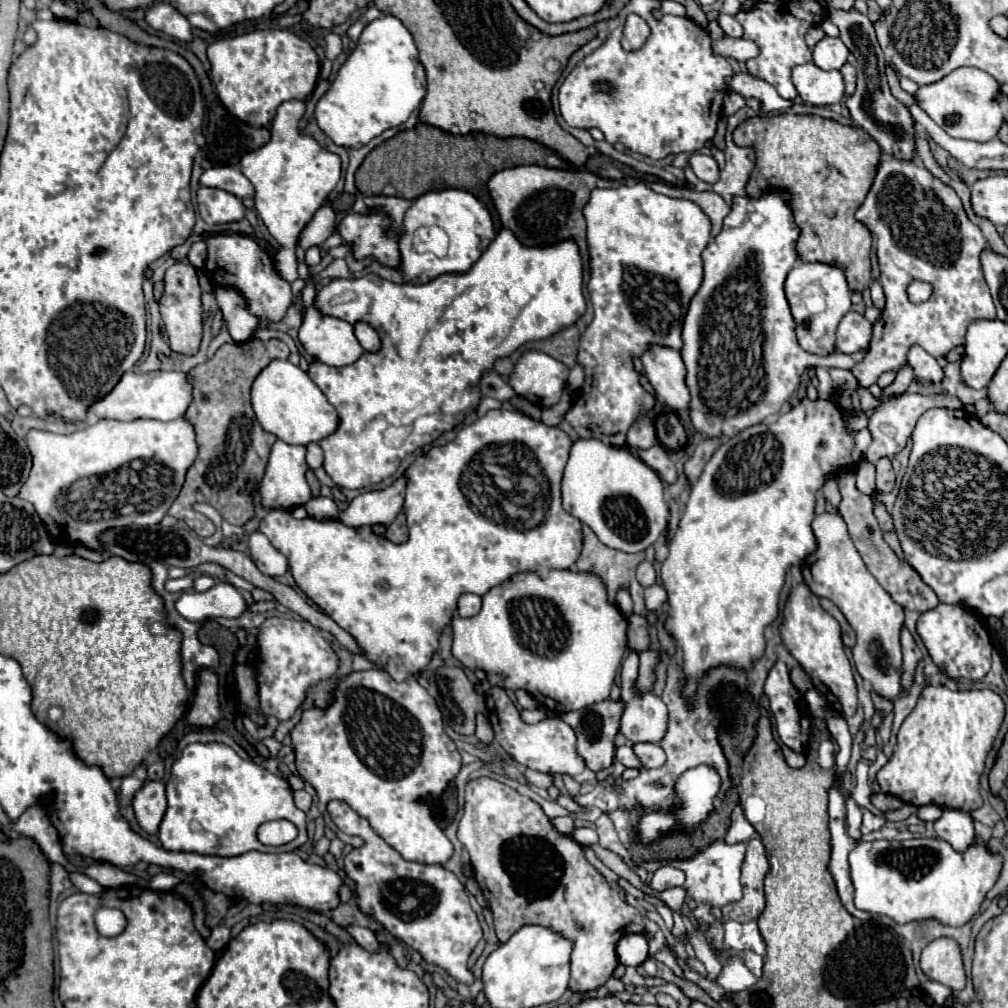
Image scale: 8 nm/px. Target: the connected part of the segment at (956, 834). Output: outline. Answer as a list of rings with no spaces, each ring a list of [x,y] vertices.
[[[946,809],[942,817],[934,823],[934,831],[938,839],[948,841],[956,851],[966,851],[974,843],[974,825],[968,813]]]

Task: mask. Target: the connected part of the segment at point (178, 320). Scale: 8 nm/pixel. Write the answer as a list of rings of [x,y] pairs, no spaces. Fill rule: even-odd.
[[[174,263],[164,275],[164,293],[160,299],[160,315],[170,339],[170,349],[176,353],[194,355],[202,339],[202,303],[196,271],[190,263]]]

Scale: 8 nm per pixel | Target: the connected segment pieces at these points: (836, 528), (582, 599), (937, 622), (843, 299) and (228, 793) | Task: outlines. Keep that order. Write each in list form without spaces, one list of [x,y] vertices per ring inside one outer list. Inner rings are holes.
[[[838,513],[816,515],[812,521],[812,531],[816,535],[818,547],[802,561],[804,583],[816,597],[828,597],[844,613],[846,621],[856,631],[852,657],[860,677],[872,685],[874,693],[894,701],[902,695],[902,649],[898,631],[904,625],[904,609],[866,569],[850,539],[846,523]]]
[[[554,569],[546,579],[532,573],[518,573],[506,583],[492,587],[476,617],[452,617],[452,653],[472,669],[482,669],[492,685],[504,689],[526,689],[548,711],[564,715],[604,701],[610,695],[614,677],[626,651],[626,619],[608,603],[606,589],[594,575],[570,569]]]
[[[940,603],[934,611],[926,611],[920,615],[916,629],[932,661],[948,679],[956,681],[956,679],[966,677],[966,679],[978,681],[988,673],[992,645],[988,639],[986,623],[982,621],[980,615],[966,611],[962,605],[950,607],[946,603]]]
[[[796,263],[784,283],[786,299],[796,321],[796,337],[804,351],[814,355],[830,355],[836,349],[836,327],[850,311],[850,289],[844,271],[824,263]]]
[[[192,743],[184,747],[180,759],[172,765],[166,793],[168,809],[160,823],[158,837],[162,847],[168,851],[218,857],[234,857],[248,851],[282,853],[298,849],[308,839],[306,813],[294,805],[288,781],[252,761],[242,759],[224,743]],[[272,819],[286,819],[294,823],[298,837],[280,847],[262,845],[256,839],[256,829]]]

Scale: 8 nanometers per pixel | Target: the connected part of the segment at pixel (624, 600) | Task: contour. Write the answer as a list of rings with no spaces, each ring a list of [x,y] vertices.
[[[618,589],[614,603],[616,603],[616,607],[618,607],[626,617],[632,615],[632,597],[630,597],[628,589]]]

